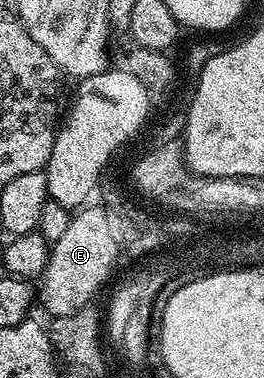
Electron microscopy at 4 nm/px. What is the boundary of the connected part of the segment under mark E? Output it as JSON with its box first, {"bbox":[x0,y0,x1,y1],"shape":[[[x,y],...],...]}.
{"bbox":[37,209,115,318],"shape":[[[82,209],[72,217],[69,228],[51,246],[51,255],[41,275],[43,290],[38,291],[37,298],[45,309],[55,318],[64,318],[73,312],[84,309],[87,302],[95,293],[104,289],[102,280],[107,274],[108,266],[115,254],[113,243],[110,241],[107,231],[106,218],[99,210],[90,210],[90,213]]]}

